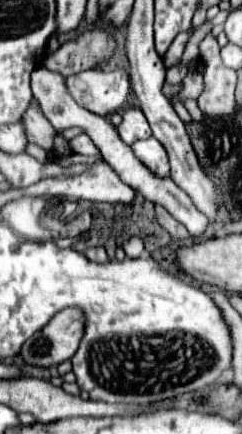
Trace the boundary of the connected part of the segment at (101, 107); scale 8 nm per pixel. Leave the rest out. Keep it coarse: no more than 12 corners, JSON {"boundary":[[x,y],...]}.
{"boundary":[[85,70],[67,86],[79,106],[103,118],[131,92],[123,70]]}

